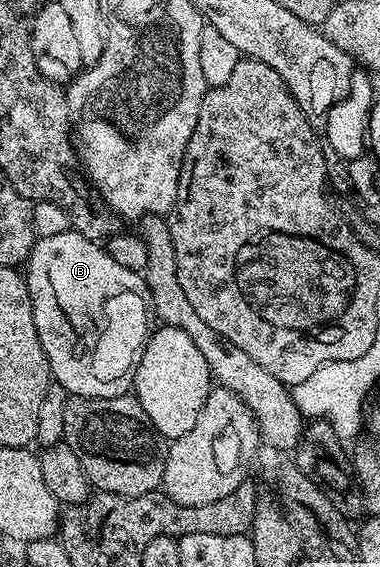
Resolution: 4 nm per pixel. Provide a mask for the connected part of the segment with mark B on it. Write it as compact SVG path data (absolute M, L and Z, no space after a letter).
M70 229L67 233L58 233L55 237L43 237L33 244L27 260L27 266L23 271L25 284L31 293L31 309L35 313L35 329L39 333L39 341L43 345L43 353L47 353L50 376L70 395L82 395L83 397L95 397L106 399L107 397L119 397L126 394L133 386L133 378L137 372L137 366L141 360L141 354L151 334L149 319L151 320L151 303L147 298L149 287L145 284L145 276L140 271L132 271L116 264L111 255L105 251L104 246L98 240L83 237L78 231Z

